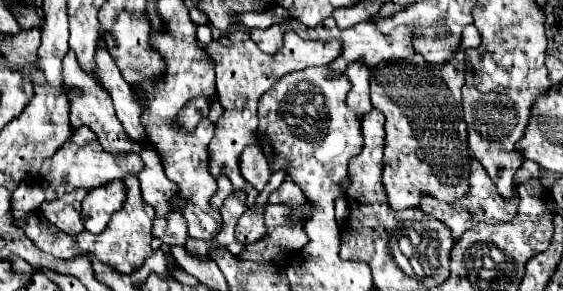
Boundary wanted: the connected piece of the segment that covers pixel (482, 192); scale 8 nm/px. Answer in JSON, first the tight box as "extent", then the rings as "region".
{"extent":[419,158,519,240],"region":[[[469,158],[469,192],[455,200],[453,204],[445,204],[445,202],[439,202],[437,198],[433,196],[427,196],[427,194],[421,194],[421,204],[419,208],[425,212],[425,214],[431,214],[435,216],[437,220],[441,220],[443,224],[447,224],[451,230],[453,230],[453,236],[455,240],[461,238],[463,232],[467,232],[469,228],[473,228],[475,224],[479,222],[489,222],[489,224],[499,224],[499,222],[509,222],[515,214],[517,214],[517,206],[519,206],[519,196],[515,192],[513,198],[503,198],[499,192],[497,192],[497,186],[495,182],[491,180],[491,176],[483,170],[481,162],[477,158]]]}

